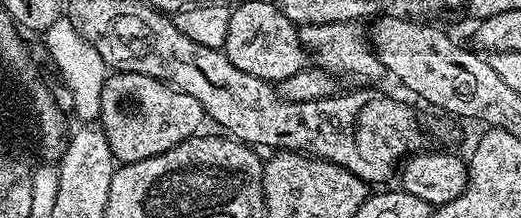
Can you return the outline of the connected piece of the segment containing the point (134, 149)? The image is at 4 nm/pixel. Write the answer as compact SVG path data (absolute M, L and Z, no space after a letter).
M112 71L100 92L98 123L114 159L119 164L132 164L165 154L165 150L196 135L205 124L205 113L197 98L171 88L164 80L136 72Z

